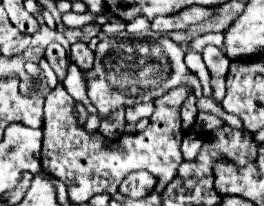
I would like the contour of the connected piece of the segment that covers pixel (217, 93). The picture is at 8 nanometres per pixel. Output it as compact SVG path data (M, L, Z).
M207 44L201 54L203 54L203 60L207 64L207 69L213 74L213 82L211 82L213 98L221 100L226 94L226 76L229 69L229 60L213 44Z

